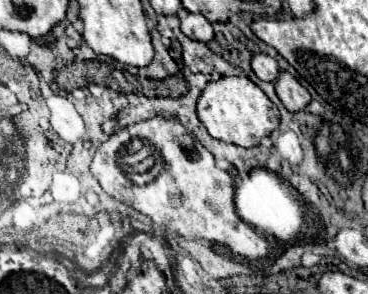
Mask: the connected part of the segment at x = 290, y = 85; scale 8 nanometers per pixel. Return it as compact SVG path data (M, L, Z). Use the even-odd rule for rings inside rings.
M281 72L279 80L275 82L275 90L289 112L303 112L311 102L311 94L307 92L307 88L301 86L301 82L289 72Z

